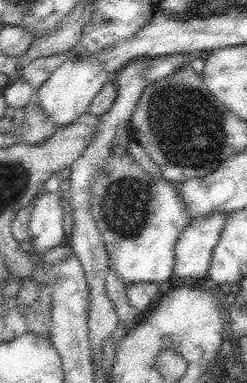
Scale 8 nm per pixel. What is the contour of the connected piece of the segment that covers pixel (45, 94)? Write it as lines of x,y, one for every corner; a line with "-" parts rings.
76,55
75,60
72,58
65,60
41,84
41,88
38,90
38,106
45,113
46,118
53,122
54,126
67,126
88,111
89,104
103,88
109,76
109,72
105,72
98,62
90,60
88,56

